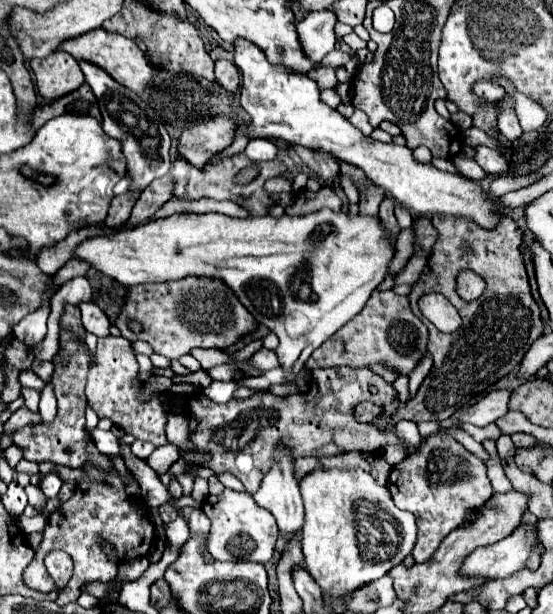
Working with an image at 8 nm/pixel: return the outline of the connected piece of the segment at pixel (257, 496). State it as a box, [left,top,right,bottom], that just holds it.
[251,446,305,536]

